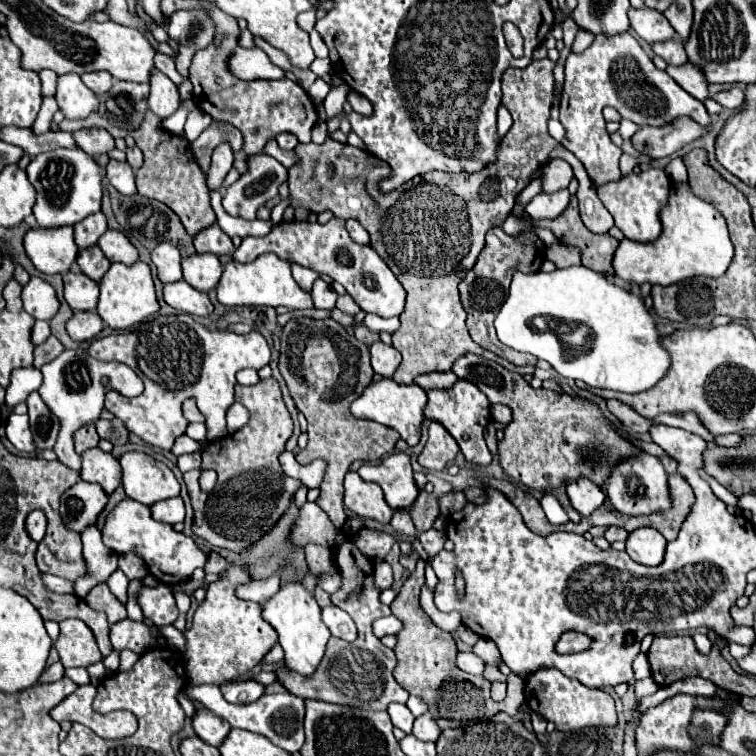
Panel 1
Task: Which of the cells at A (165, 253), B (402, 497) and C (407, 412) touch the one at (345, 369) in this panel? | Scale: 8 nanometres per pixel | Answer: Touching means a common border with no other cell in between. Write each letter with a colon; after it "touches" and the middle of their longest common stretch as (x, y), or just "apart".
A: apart
B: touches (380, 459)
C: touches (370, 418)

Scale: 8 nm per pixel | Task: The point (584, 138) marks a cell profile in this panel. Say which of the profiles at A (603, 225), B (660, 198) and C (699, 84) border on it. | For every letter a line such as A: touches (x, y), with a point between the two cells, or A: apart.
A: touches (580, 162)
B: touches (608, 182)
C: touches (682, 87)

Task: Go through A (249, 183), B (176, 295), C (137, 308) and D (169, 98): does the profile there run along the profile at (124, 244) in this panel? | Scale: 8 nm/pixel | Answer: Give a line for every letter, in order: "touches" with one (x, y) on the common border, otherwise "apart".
A: apart
B: apart
C: touches (124, 262)
D: apart

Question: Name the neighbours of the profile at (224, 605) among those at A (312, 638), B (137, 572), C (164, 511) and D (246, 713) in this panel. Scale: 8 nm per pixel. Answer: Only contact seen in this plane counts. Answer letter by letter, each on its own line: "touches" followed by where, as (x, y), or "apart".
A: touches (269, 624)
B: apart
C: apart
D: touches (202, 684)

